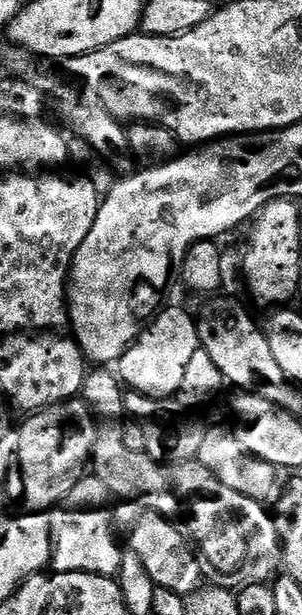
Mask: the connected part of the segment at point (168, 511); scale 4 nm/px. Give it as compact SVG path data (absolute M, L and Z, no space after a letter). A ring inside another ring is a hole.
M113 426L107 437L96 439L89 465L90 471L103 483L112 497L123 502L139 504L142 508L153 510L157 514L170 519L173 526L183 522L185 500L199 496L199 490L211 490L221 494L233 508L243 510L245 532L251 536L251 556L245 568L245 586L250 584L271 584L280 575L283 568L283 544L279 541L277 526L272 513L267 512L260 501L245 498L245 494L237 494L237 490L229 490L225 482L221 482L204 464L188 462L186 464L161 464L146 452L128 450L125 442L121 442L121 427Z

